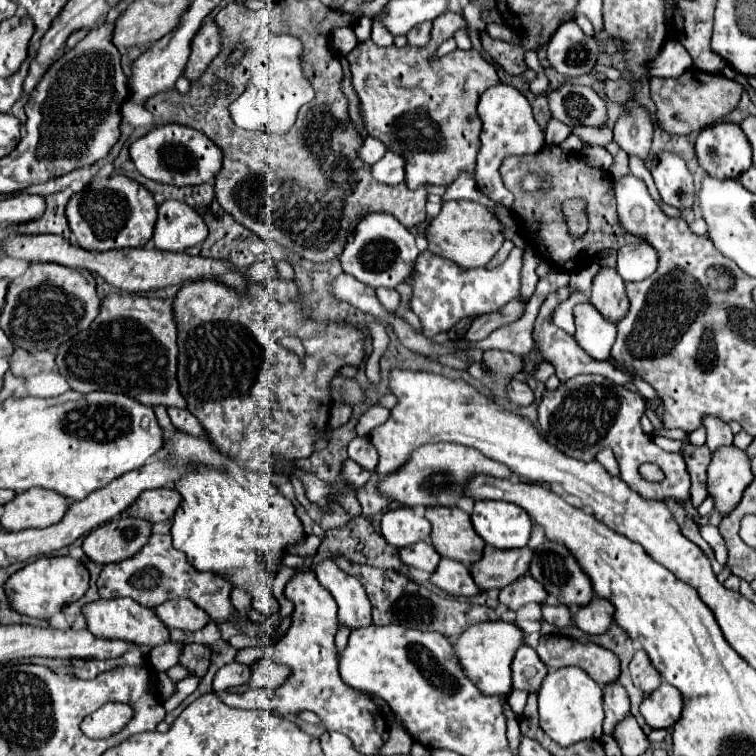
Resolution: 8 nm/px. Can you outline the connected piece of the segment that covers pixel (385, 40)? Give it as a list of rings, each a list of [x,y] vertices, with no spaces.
[[[373,24],[373,34],[371,34],[371,40],[377,44],[377,46],[391,46],[393,44],[393,36],[391,32],[387,32],[387,28],[383,24]]]

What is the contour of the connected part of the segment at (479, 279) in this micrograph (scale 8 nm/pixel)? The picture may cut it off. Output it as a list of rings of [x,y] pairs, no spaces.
[[[515,246],[507,260],[493,270],[489,268],[465,270],[453,260],[447,260],[425,250],[417,258],[417,264],[413,268],[413,298],[411,298],[411,308],[423,324],[423,334],[427,338],[433,338],[441,332],[449,332],[463,318],[475,318],[503,308],[503,304],[507,304],[507,300],[515,298],[515,294],[519,292],[521,258],[523,250]]]

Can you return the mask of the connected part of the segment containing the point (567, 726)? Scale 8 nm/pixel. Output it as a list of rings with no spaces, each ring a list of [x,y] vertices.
[[[567,666],[555,672],[549,670],[545,676],[539,692],[539,718],[541,728],[547,736],[551,736],[559,746],[571,746],[579,740],[587,738],[601,738],[601,724],[603,724],[603,692],[601,686],[587,676],[581,668]]]

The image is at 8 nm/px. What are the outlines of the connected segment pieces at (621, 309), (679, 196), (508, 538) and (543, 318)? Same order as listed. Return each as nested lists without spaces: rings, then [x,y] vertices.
[[[599,268],[599,272],[593,278],[593,292],[591,292],[591,304],[611,322],[619,322],[629,308],[629,300],[625,294],[625,282],[617,274],[615,268]]]
[[[659,152],[651,162],[651,174],[663,202],[683,210],[695,202],[697,190],[685,162],[671,152]]]
[[[475,502],[471,520],[477,534],[487,544],[501,550],[527,546],[533,528],[533,522],[527,516],[527,512],[511,502]]]
[[[567,286],[561,288],[561,290],[557,290],[557,292],[553,292],[553,294],[549,294],[547,300],[543,302],[541,310],[539,310],[539,316],[537,316],[537,320],[535,320],[535,330],[533,330],[533,340],[537,342],[537,346],[541,346],[543,358],[545,358],[547,362],[555,364],[555,368],[557,368],[557,378],[559,378],[561,382],[567,382],[569,378],[573,378],[573,376],[577,376],[577,374],[601,374],[601,376],[607,376],[609,380],[613,380],[615,384],[625,384],[627,380],[631,380],[631,376],[629,376],[627,372],[623,372],[621,368],[613,366],[609,360],[605,360],[605,362],[591,360],[591,356],[587,356],[587,352],[583,352],[583,348],[579,348],[579,344],[575,342],[573,336],[569,336],[567,332],[563,332],[561,328],[557,328],[557,326],[553,326],[553,324],[549,322],[551,312],[555,310],[555,306],[557,306],[559,302],[563,302],[565,298],[569,298],[569,294],[573,294],[573,290],[567,288]]]

